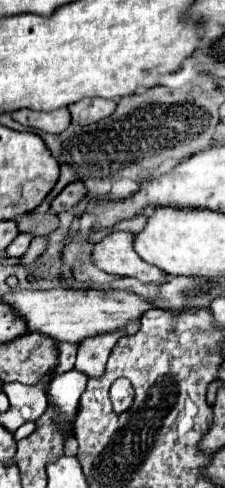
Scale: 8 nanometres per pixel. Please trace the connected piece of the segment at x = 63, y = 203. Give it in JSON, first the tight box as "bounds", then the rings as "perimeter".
{"bounds":[52,181,88,213],"perimeter":[[[80,181],[70,183],[70,185],[52,201],[52,209],[54,209],[56,213],[70,211],[70,209],[74,209],[74,207],[84,199],[86,193],[88,193],[88,189],[86,189],[86,185],[82,185]]]}

